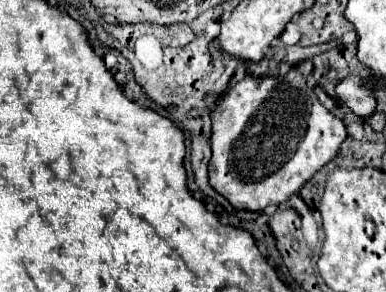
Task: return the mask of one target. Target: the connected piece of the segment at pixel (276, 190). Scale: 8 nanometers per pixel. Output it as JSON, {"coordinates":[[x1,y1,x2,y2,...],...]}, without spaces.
{"coordinates":[[297,68,275,78,255,78,247,74,247,78,243,78,235,88,227,90,225,98,215,106,211,122,213,156,209,160,209,182,237,210,251,212,265,210,267,206,281,206,295,196,301,186,305,186,325,166,325,162,331,162,337,156,347,138,345,124,323,108]]}

